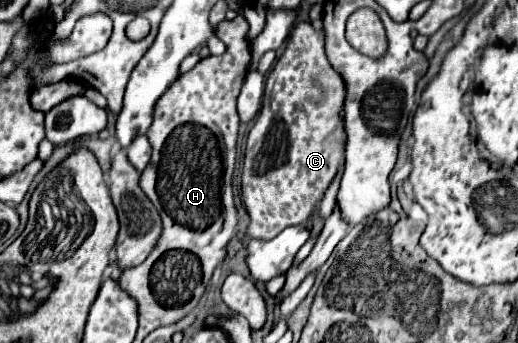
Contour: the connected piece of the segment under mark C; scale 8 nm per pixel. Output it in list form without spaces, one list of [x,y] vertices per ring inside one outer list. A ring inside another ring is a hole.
[[[296,21],[284,53],[266,77],[264,103],[246,143],[242,167],[242,203],[250,215],[246,239],[272,239],[288,225],[304,223],[310,217],[312,209],[318,205],[326,187],[338,173],[340,161],[344,159],[346,133],[340,121],[342,105],[344,83],[326,59],[324,33],[316,31],[310,21]]]

